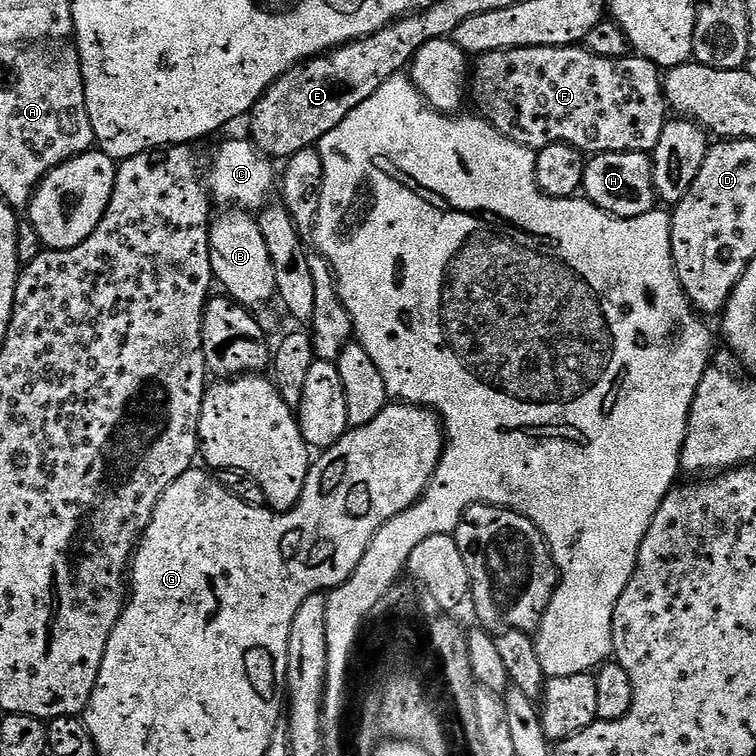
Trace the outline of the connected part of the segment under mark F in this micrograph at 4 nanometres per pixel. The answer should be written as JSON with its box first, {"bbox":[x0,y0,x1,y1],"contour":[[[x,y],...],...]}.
{"bbox":[470,44,670,154],"contour":[[[568,44],[565,48],[558,46],[526,46],[514,50],[494,50],[483,52],[481,56],[475,57],[470,68],[470,100],[476,103],[475,111],[479,113],[488,123],[494,125],[506,138],[510,138],[526,147],[539,150],[551,144],[569,144],[585,154],[597,152],[647,152],[653,153],[658,146],[658,140],[662,137],[662,130],[670,116],[667,100],[664,98],[664,82],[661,69],[654,62],[650,62],[639,54],[629,54],[622,58],[602,58],[594,54],[590,49]]]}

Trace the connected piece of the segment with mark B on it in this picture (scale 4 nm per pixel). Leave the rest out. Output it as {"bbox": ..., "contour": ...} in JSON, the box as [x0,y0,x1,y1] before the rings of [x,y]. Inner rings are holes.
{"bbox":[208,210,276,310],"contour":[[[224,210],[220,217],[211,221],[208,229],[208,245],[210,246],[210,266],[215,283],[220,284],[225,293],[237,304],[249,310],[256,310],[259,304],[276,296],[274,282],[274,266],[270,262],[270,254],[266,250],[266,242],[262,239],[262,230],[255,219],[252,220],[247,211]]]}

